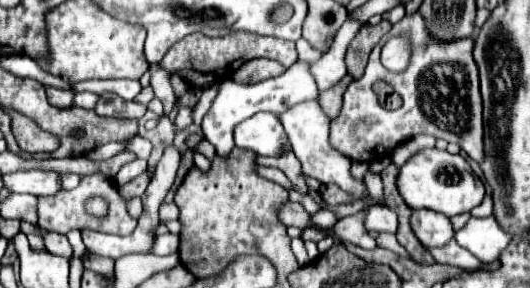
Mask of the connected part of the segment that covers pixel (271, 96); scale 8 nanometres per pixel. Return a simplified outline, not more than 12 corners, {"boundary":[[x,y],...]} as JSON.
{"boundary":[[308,63],[238,85],[226,79],[202,133],[220,157],[236,123],[318,99]]}

